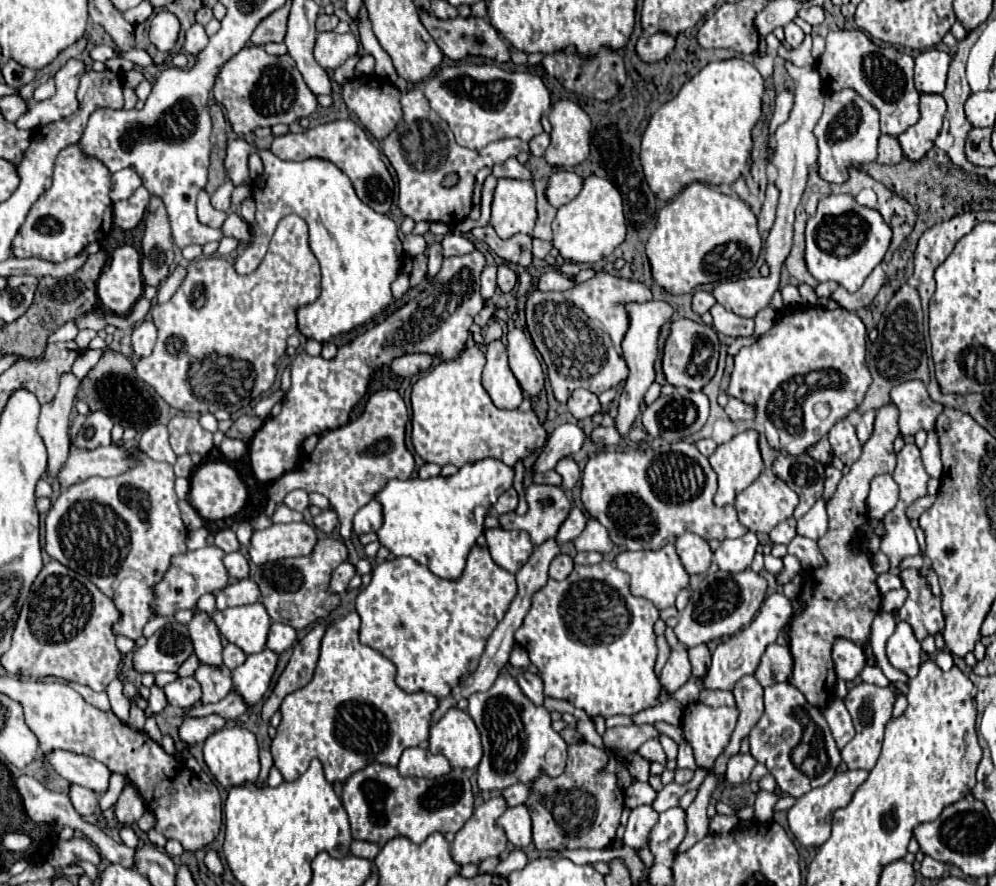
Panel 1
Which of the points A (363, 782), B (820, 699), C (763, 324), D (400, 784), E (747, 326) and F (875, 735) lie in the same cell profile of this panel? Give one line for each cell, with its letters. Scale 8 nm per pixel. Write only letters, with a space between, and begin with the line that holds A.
A D
B
C
E
F

